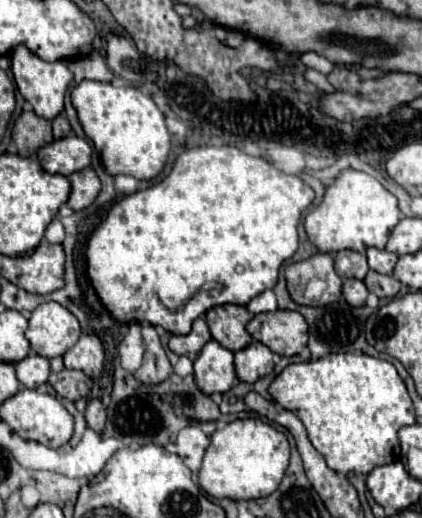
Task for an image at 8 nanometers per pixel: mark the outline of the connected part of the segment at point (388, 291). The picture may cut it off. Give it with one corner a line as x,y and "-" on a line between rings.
370,271
364,277
364,283
380,299
382,297
390,297
392,299
400,291
400,281
396,281
392,275
382,275
382,273
376,273
376,271

